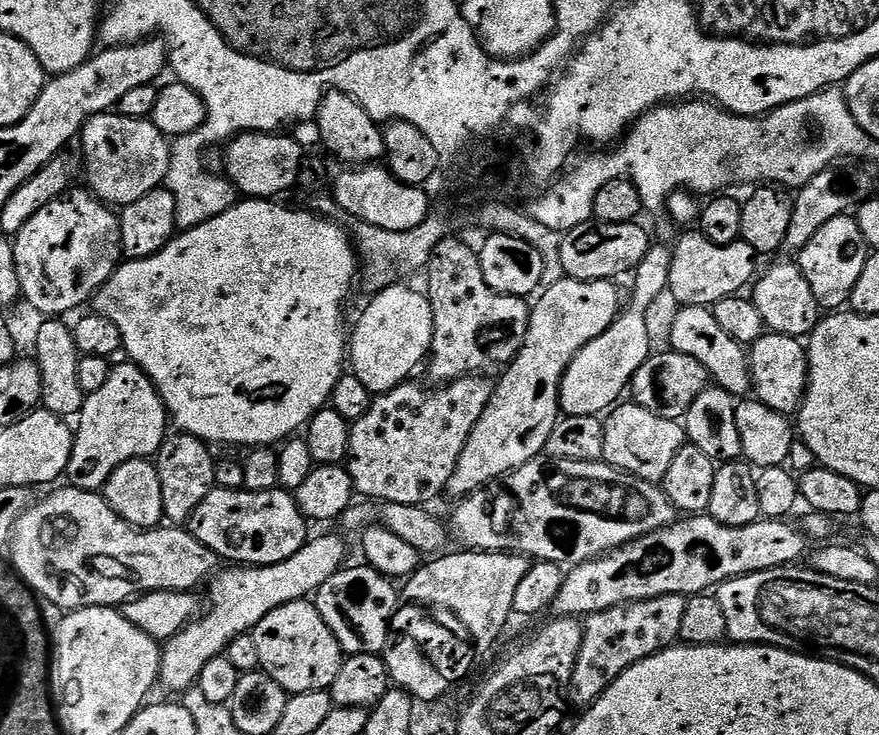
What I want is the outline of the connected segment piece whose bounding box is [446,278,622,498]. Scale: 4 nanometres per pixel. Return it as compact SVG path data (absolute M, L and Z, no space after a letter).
M561 278L554 286L545 288L539 293L540 301L537 304L533 303L528 313L528 333L518 354L511 364L503 369L499 377L501 380L495 381L490 402L486 410L482 410L482 418L478 418L474 430L470 430L466 446L462 446L462 454L454 466L454 474L450 474L450 482L446 489L449 497L470 496L492 480L499 480L518 466L537 459L545 451L547 439L550 438L551 431L562 416L559 388L564 371L574 361L578 352L592 339L602 335L622 311L622 298L620 300L620 292L616 286L610 280Z

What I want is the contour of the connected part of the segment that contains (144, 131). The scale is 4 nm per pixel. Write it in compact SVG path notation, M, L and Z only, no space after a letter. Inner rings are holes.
M119 114L91 116L79 133L79 144L80 152L84 155L82 176L88 179L87 187L92 195L103 200L109 206L123 206L138 202L138 198L142 198L142 194L150 194L150 190L161 187L168 179L168 167L172 161L170 140L169 137L160 133L158 126L154 126L151 119L135 120Z

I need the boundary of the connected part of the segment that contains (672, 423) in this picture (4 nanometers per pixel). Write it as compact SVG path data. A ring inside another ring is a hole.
M631 402L617 403L607 413L603 426L603 463L613 464L618 470L649 480L651 484L664 481L666 470L670 470L670 462L674 462L674 454L678 454L678 450L682 450L686 443L681 421L650 414L650 410Z

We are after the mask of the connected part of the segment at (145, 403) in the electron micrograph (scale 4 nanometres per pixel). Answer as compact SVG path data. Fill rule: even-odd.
M123 363L113 367L110 378L106 378L99 390L85 395L84 408L78 417L80 425L74 428L66 473L67 483L73 488L100 492L118 466L131 460L155 457L156 451L164 444L170 417L160 391L137 364Z

